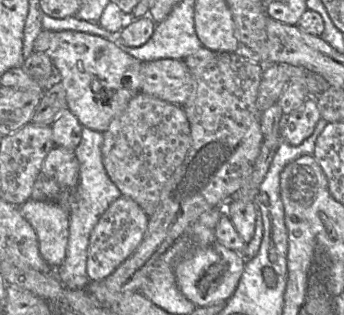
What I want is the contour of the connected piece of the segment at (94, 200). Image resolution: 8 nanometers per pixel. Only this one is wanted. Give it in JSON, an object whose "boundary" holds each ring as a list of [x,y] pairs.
{"boundary":[[[83,127],[81,141],[74,151],[79,162],[79,183],[70,212],[66,258],[63,264],[55,270],[55,276],[61,284],[73,290],[86,288],[89,284],[87,255],[91,232],[108,207],[122,196],[119,188],[111,181],[104,167],[102,143],[103,134],[101,132]]]}

